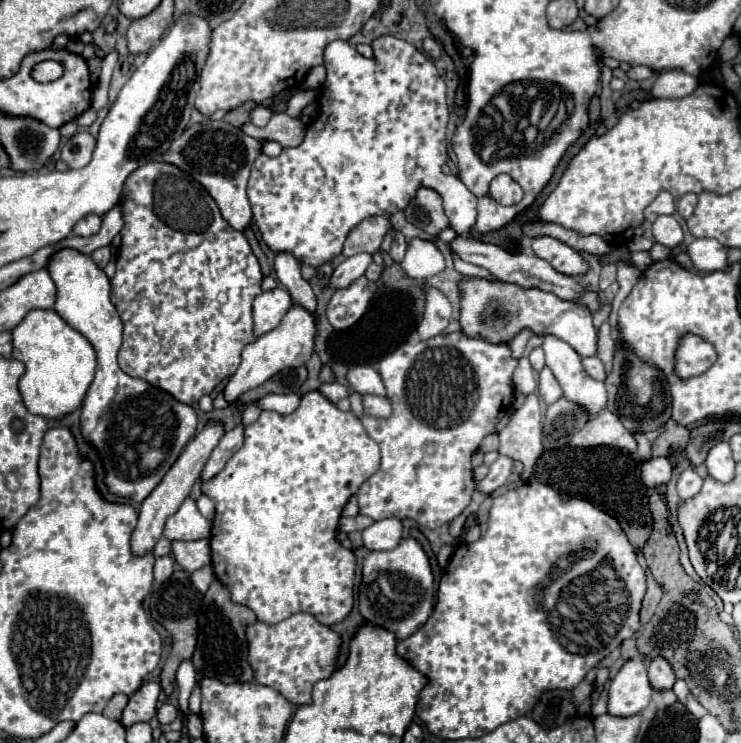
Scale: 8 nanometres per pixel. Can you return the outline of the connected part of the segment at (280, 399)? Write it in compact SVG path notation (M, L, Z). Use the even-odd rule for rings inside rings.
M287 393L287 395L265 395L263 399L257 401L261 409L271 409L281 415L289 415L297 409L299 405L299 395L297 393Z

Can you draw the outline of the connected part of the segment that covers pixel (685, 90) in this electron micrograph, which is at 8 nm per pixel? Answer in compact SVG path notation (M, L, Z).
M679 69L663 71L655 79L655 83L651 87L651 95L653 97L669 97L669 99L685 97L685 95L689 95L689 93L695 91L697 83L699 83L697 77L687 75L687 73L679 71Z

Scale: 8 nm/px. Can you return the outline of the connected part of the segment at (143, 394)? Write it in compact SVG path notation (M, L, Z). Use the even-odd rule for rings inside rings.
M69 247L59 249L49 257L47 271L57 287L53 309L75 331L87 337L97 353L97 373L81 409L83 437L99 449L107 471L107 485L109 479L113 479L113 493L133 501L143 501L175 463L187 441L195 435L197 413L169 393L119 369L117 351L121 347L123 323L109 299L109 279L103 269L95 265L91 255Z

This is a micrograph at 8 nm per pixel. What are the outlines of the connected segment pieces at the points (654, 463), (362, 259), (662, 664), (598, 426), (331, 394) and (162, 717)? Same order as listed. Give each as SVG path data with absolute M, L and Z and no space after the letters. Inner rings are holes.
M651 457L641 461L641 477L649 489L669 483L671 475L673 475L673 467L667 457Z
M359 253L353 255L349 259L345 259L343 263L339 263L331 277L329 277L329 289L347 289L353 281L357 281L361 275L365 275L369 263L371 263L371 255L369 253Z
M651 657L647 667L649 667L649 681L653 683L655 691L673 687L675 673L673 673L673 669L665 657Z
M601 411L593 419L587 421L587 425L573 435L571 439L573 447L595 447L595 445L611 445L611 447L621 447L627 451L635 451L637 443L633 435L625 429L625 425L613 415L611 411Z
M325 383L325 385L319 387L319 391L321 391L329 401L333 401L333 403L337 403L337 401L343 399L343 397L349 397L349 389L347 389L345 385L341 385L341 383Z
M165 703L165 705L161 705L161 707L157 709L157 719L159 719L159 723L161 723L161 725L171 723L177 715L179 715L179 713L177 713L177 709L175 709L173 705L169 705L169 703Z

